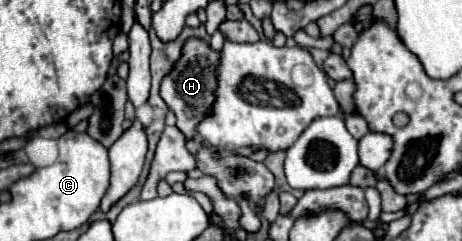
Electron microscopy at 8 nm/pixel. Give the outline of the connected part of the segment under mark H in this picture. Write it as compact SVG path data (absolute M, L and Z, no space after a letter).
M188 39L188 43L182 49L180 61L174 65L172 73L162 79L160 85L160 95L168 103L168 107L176 113L178 121L176 127L186 135L186 137L198 137L196 135L196 125L200 119L206 115L208 107L214 101L214 89L216 89L216 65L218 65L218 53L208 47L208 41L198 41L198 39Z

